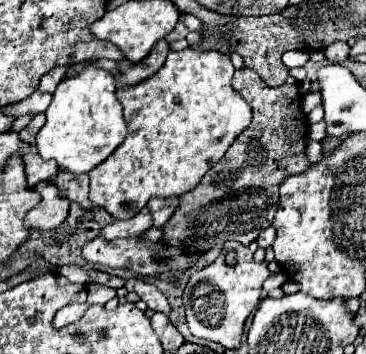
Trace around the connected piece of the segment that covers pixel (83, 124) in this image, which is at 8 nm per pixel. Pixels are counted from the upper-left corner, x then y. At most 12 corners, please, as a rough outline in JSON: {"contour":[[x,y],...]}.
{"contour":[[116,79],[60,81],[36,147],[88,173],[128,135]]}

